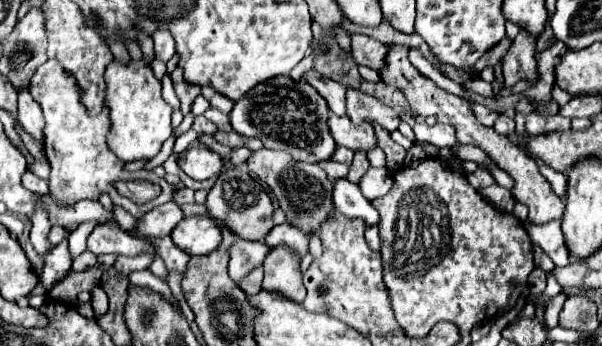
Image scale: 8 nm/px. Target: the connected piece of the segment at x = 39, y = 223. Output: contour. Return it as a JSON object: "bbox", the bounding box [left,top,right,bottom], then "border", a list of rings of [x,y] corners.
{"bbox":[31,208,53,256],"border":[[[39,208],[37,214],[31,216],[31,222],[33,222],[33,228],[31,228],[31,244],[33,244],[35,252],[37,252],[39,256],[43,256],[43,254],[53,246],[53,244],[47,240],[47,234],[49,234],[49,230],[51,230],[49,220],[47,220],[45,212]]]}

